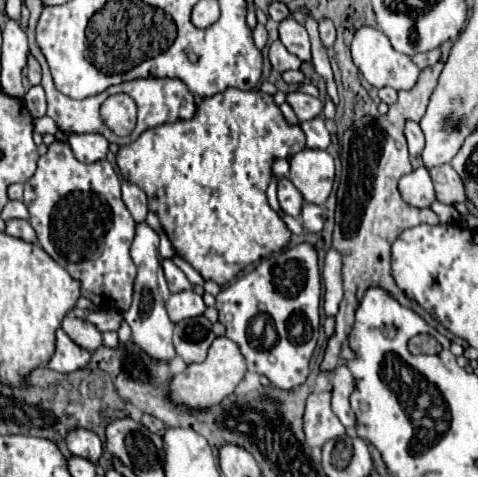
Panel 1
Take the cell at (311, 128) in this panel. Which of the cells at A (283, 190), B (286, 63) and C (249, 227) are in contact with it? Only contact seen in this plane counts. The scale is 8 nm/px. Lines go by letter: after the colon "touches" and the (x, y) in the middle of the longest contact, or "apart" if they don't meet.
A: apart
B: apart
C: touches (303, 134)

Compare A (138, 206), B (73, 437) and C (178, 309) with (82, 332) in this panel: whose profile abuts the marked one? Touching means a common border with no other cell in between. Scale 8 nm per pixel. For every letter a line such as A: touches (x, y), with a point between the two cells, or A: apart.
A: apart
B: apart
C: apart

